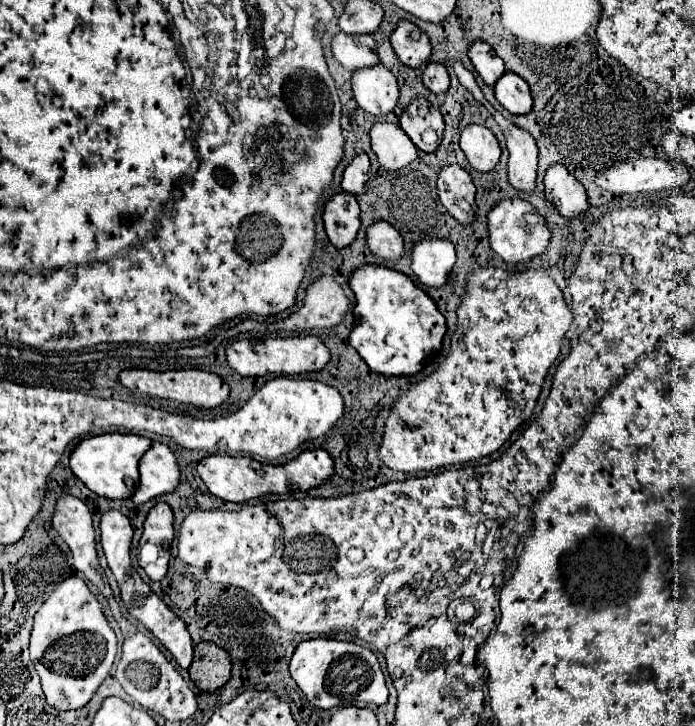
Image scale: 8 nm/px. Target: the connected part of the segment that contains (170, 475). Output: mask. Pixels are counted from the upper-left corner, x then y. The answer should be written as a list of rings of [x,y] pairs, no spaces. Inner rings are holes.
[[[153,441],[143,453],[143,459],[139,461],[139,473],[139,485],[131,495],[131,501],[137,505],[171,493],[179,485],[177,459],[167,445],[157,441]]]

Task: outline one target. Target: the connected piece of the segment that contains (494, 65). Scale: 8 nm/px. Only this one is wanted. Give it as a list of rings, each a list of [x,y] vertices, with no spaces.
[[[475,41],[471,43],[469,51],[467,51],[471,63],[475,65],[477,73],[483,77],[483,81],[487,85],[495,85],[495,81],[503,75],[505,65],[503,61],[497,57],[497,53],[483,41]]]

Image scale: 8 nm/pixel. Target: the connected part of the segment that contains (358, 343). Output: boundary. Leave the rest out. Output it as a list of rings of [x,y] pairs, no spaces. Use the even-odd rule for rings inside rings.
[[[359,265],[349,277],[349,287],[355,293],[355,325],[349,333],[349,343],[371,371],[381,375],[415,375],[421,371],[425,357],[441,349],[441,339],[447,331],[445,317],[433,299],[405,273],[383,265]]]

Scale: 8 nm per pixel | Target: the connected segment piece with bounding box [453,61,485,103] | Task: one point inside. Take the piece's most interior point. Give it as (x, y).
(465, 76)

